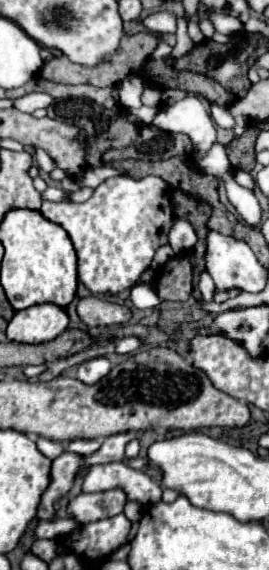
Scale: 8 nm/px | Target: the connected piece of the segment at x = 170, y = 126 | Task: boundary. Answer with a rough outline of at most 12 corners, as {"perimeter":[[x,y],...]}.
{"perimeter":[[198,97],[162,109],[154,125],[186,133],[200,161],[216,141],[214,121]]}

